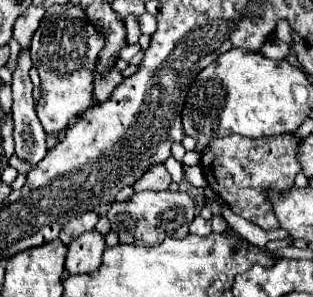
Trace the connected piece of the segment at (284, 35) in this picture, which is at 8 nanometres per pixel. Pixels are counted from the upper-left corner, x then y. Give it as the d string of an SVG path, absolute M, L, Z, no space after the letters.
M278 21L276 37L278 37L280 41L284 41L286 45L290 45L290 47L292 47L292 33L294 33L294 29L288 25L288 21Z

